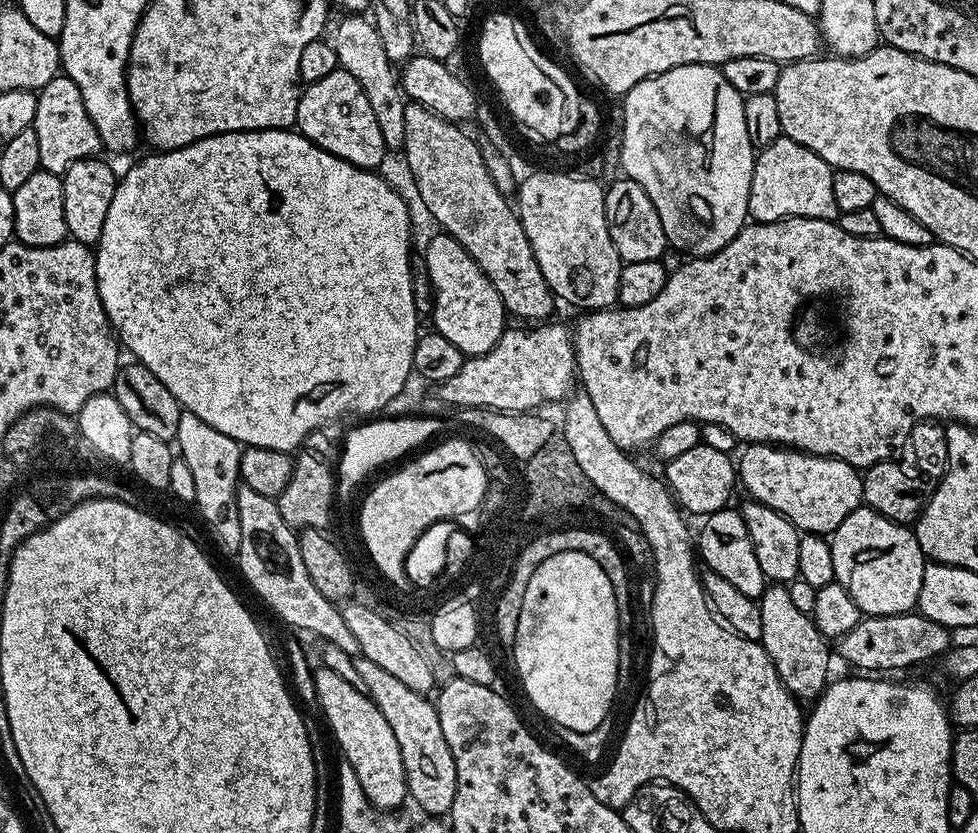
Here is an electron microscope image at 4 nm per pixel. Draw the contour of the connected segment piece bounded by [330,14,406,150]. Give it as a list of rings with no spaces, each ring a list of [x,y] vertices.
[[[348,14],[336,28],[336,37],[330,42],[338,54],[340,67],[345,68],[370,101],[374,110],[374,118],[378,118],[378,130],[382,130],[385,149],[403,149],[406,134],[406,97],[400,87],[397,69],[394,62],[386,54],[386,46],[382,46],[382,38],[378,34],[375,23],[364,14]]]

